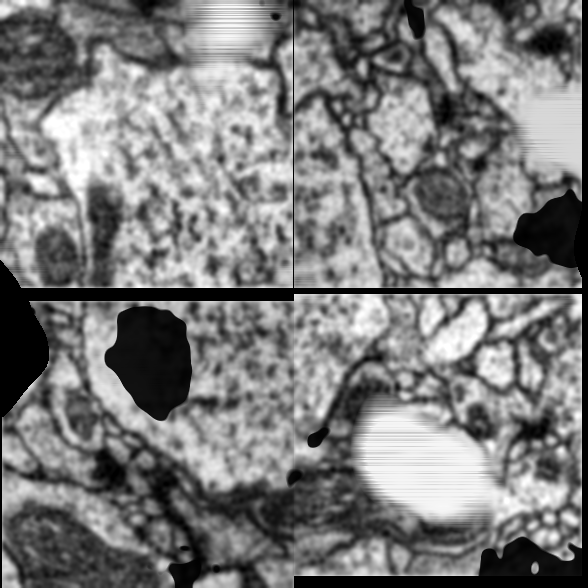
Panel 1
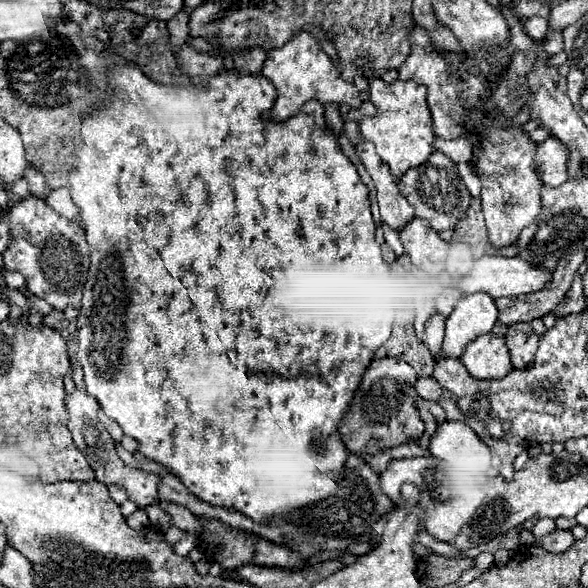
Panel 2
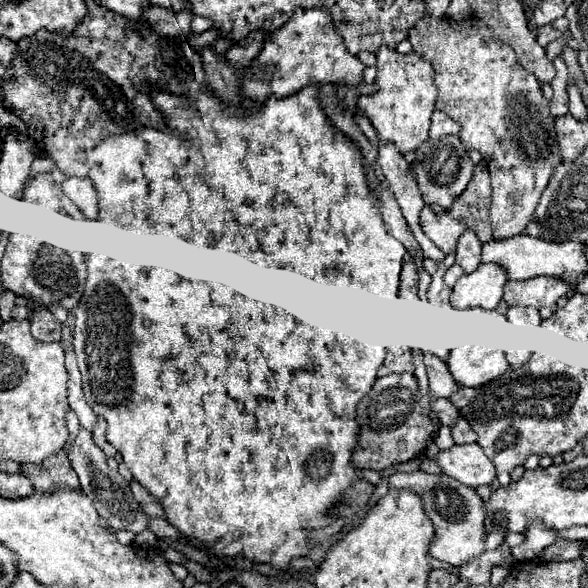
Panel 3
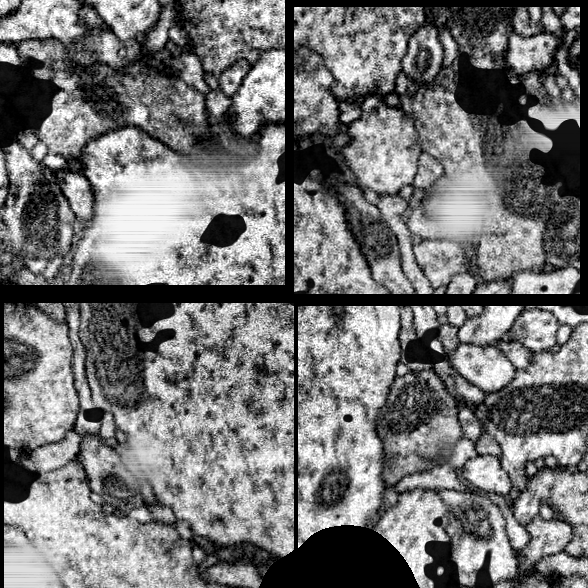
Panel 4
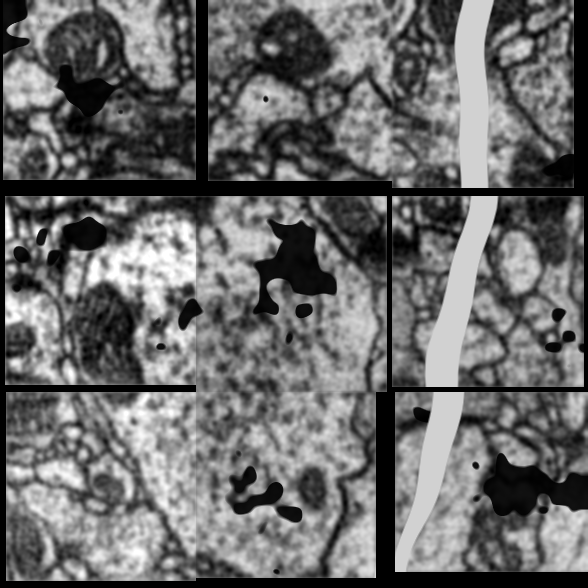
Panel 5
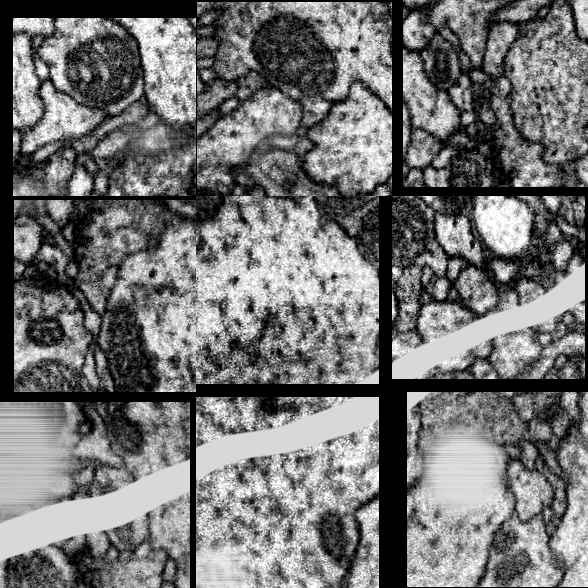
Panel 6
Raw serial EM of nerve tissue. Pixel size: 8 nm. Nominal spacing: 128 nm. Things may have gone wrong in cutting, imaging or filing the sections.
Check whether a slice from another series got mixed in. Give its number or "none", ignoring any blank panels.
none

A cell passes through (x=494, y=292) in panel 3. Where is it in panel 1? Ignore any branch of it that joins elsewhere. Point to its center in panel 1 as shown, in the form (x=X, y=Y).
(x=457, y=340)

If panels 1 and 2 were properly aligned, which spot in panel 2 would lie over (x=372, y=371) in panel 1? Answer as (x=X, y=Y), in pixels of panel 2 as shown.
(x=373, y=375)

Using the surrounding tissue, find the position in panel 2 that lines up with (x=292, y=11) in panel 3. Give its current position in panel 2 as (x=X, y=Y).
(x=285, y=39)

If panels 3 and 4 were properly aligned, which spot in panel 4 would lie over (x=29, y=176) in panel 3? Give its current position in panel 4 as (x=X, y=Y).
(x=11, y=168)

